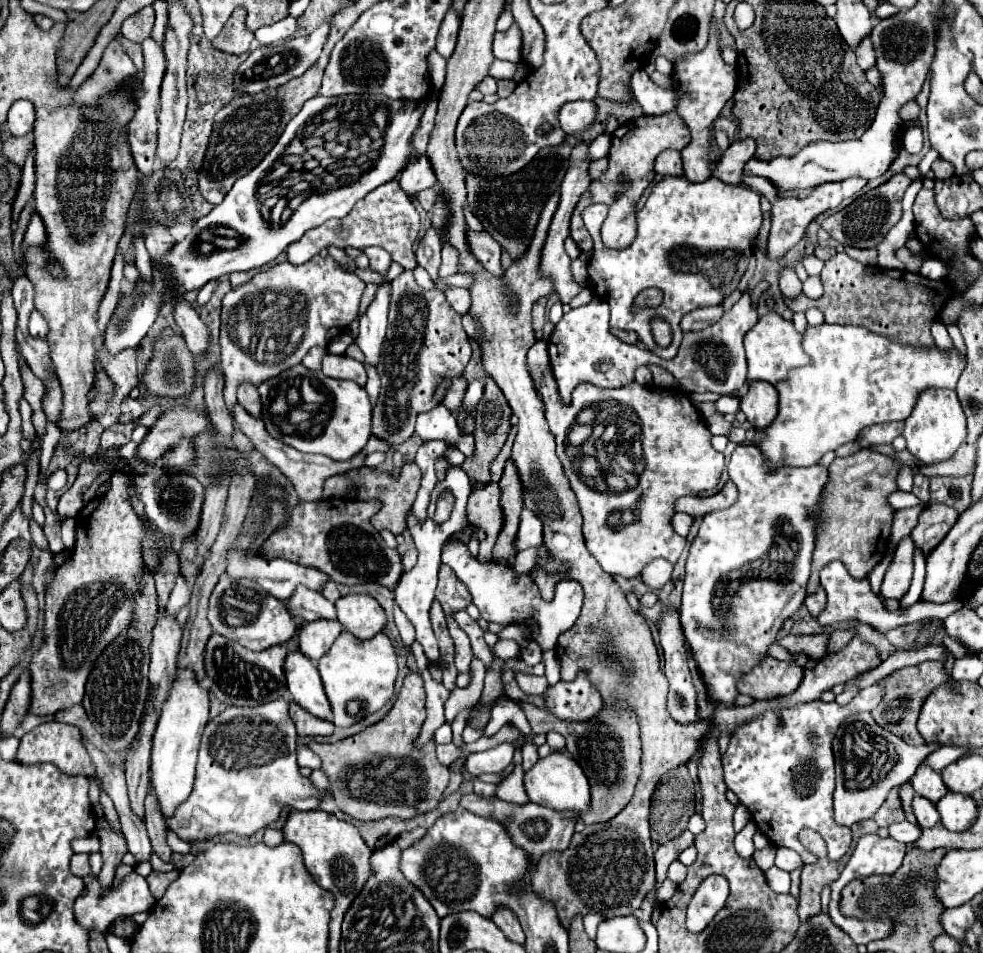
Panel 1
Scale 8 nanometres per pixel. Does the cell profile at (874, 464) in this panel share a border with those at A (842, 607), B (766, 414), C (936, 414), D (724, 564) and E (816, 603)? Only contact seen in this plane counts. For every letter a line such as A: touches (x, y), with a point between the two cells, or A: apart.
A: touches (844, 568)
B: apart
C: touches (912, 455)
D: touches (815, 531)
E: touches (813, 592)

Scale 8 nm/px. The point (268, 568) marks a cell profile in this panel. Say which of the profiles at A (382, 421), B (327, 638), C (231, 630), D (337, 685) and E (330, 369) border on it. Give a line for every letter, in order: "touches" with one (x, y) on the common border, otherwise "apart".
A: apart
B: apart
C: touches (256, 582)
D: apart
E: apart

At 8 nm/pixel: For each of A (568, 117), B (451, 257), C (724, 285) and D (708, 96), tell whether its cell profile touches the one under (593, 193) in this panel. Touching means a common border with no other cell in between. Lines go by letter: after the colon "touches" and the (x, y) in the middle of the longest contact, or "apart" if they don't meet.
A: apart
B: apart
C: touches (584, 223)
D: touches (687, 127)

